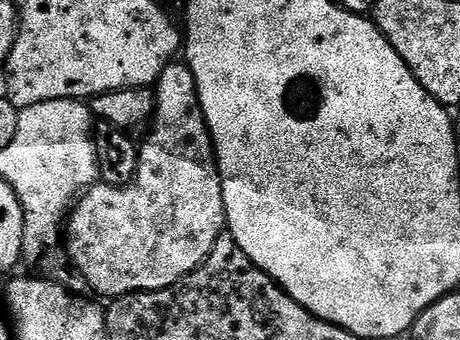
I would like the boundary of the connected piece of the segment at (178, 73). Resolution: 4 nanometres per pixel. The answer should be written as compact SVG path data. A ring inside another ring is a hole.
M173 62L162 70L162 74L154 85L156 94L156 113L152 116L152 122L139 145L140 157L138 158L138 170L136 176L124 188L119 188L113 184L97 182L76 201L66 220L66 248L68 244L68 256L72 259L72 264L77 273L83 276L84 283L89 289L93 288L100 296L115 298L117 296L129 296L131 292L153 292L162 290L166 286L174 286L186 274L190 274L198 267L202 261L214 250L214 242L225 235L226 217L224 215L224 191L220 181L220 166L216 162L216 148L212 144L212 135L208 129L206 118L202 114L202 106L198 98L198 86L194 82L194 74L188 69L187 63Z

